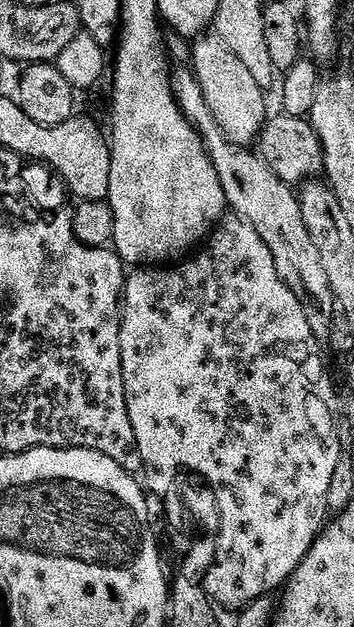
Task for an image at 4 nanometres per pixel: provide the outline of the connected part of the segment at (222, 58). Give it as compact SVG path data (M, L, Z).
M201 37L192 50L192 70L196 73L200 94L205 104L212 109L212 118L220 125L217 127L222 133L239 146L251 147L260 137L261 126L270 117L268 106L264 103L265 87L254 80L254 75L243 66L238 56L234 56L234 52L230 52L230 48L226 48L220 37L208 37Z

